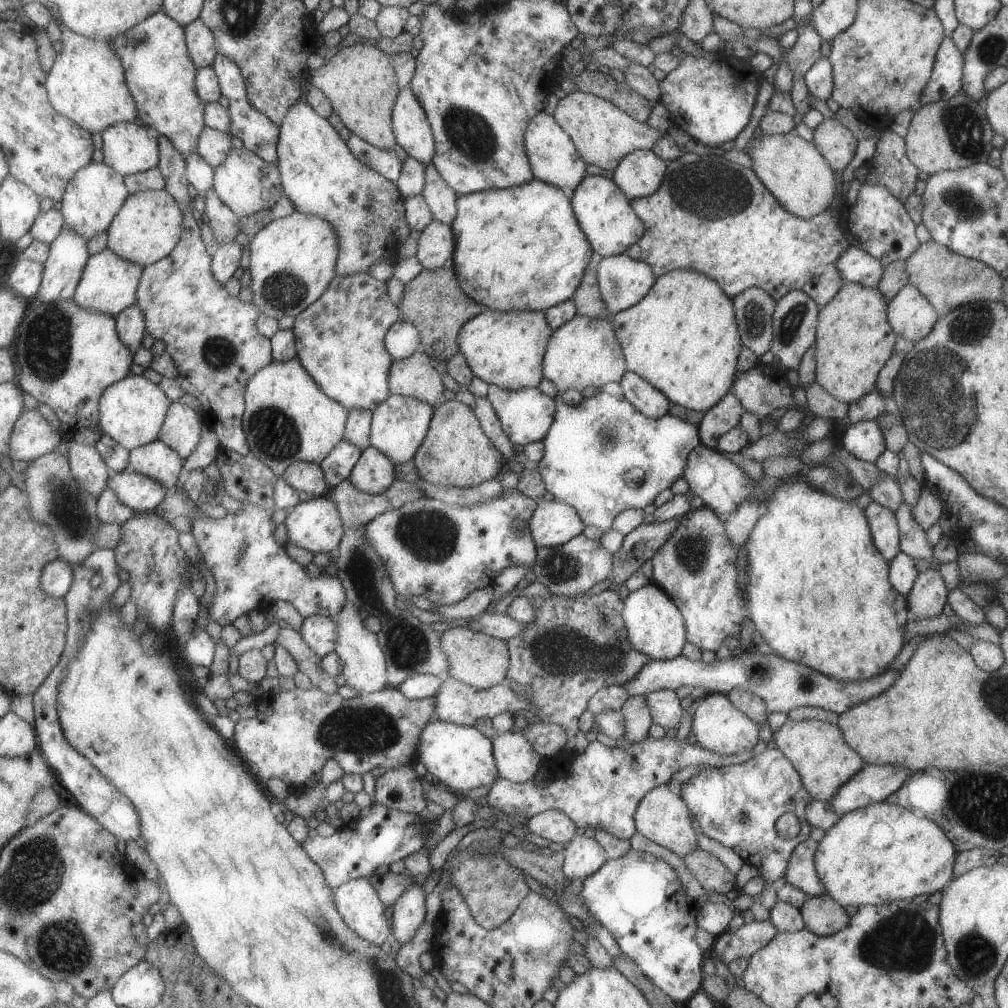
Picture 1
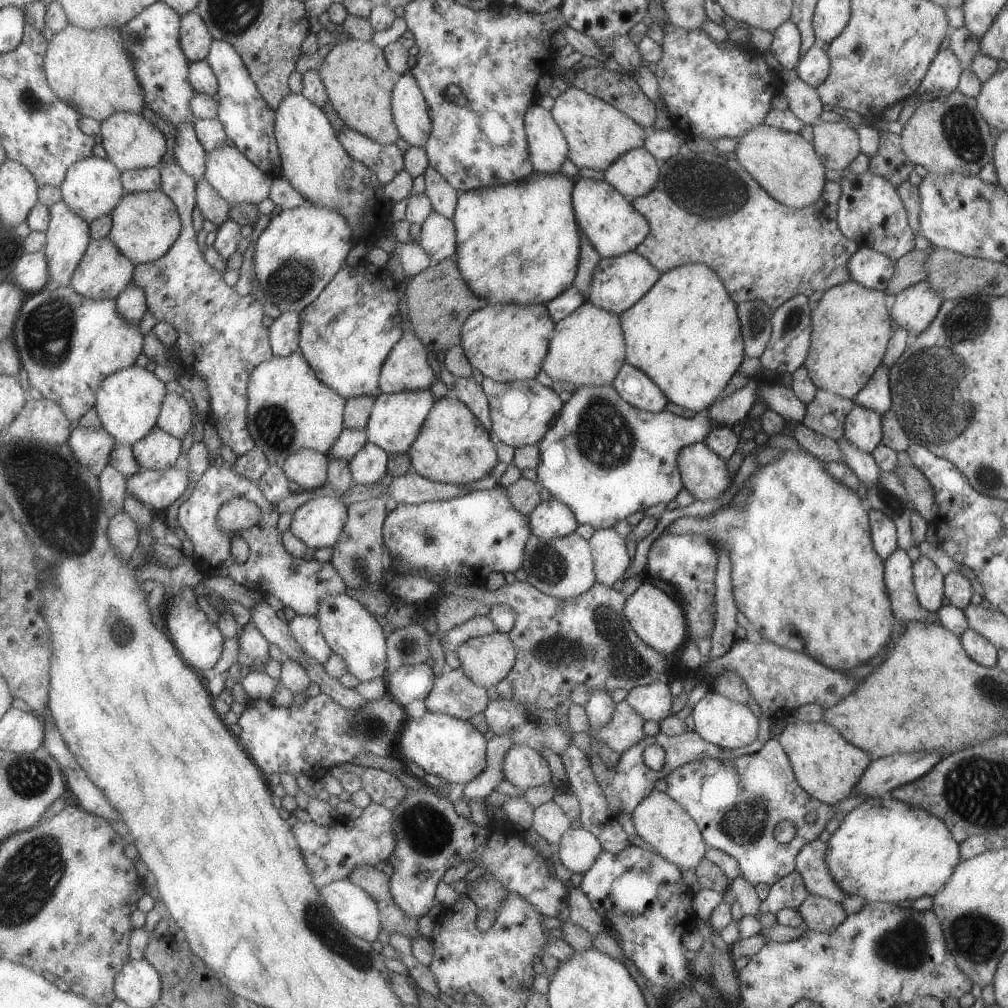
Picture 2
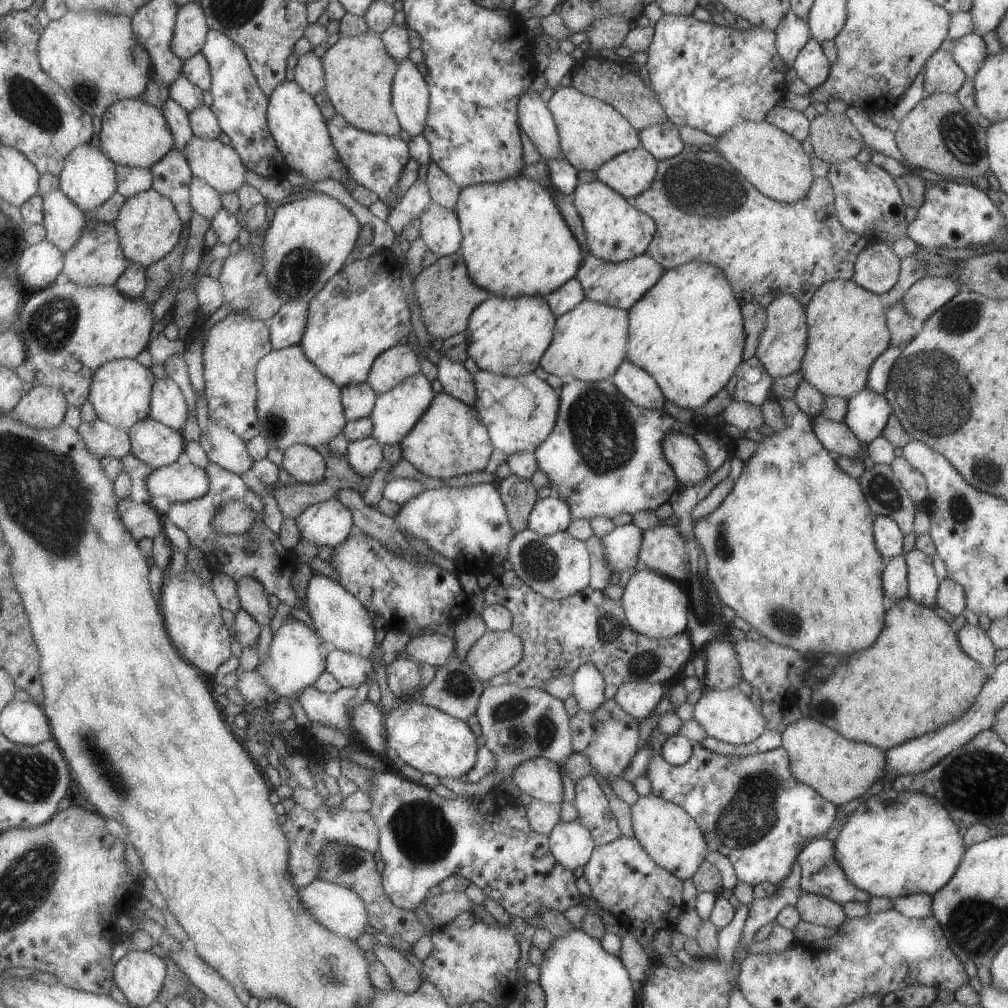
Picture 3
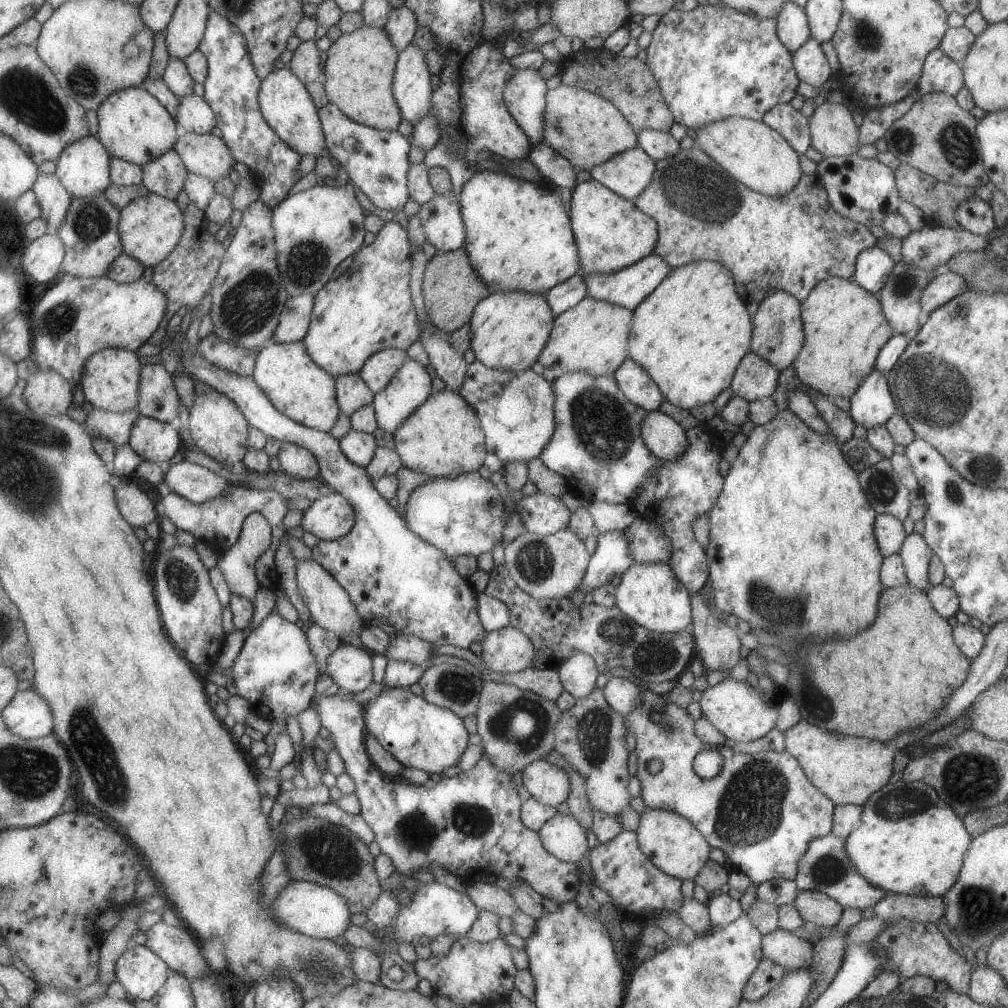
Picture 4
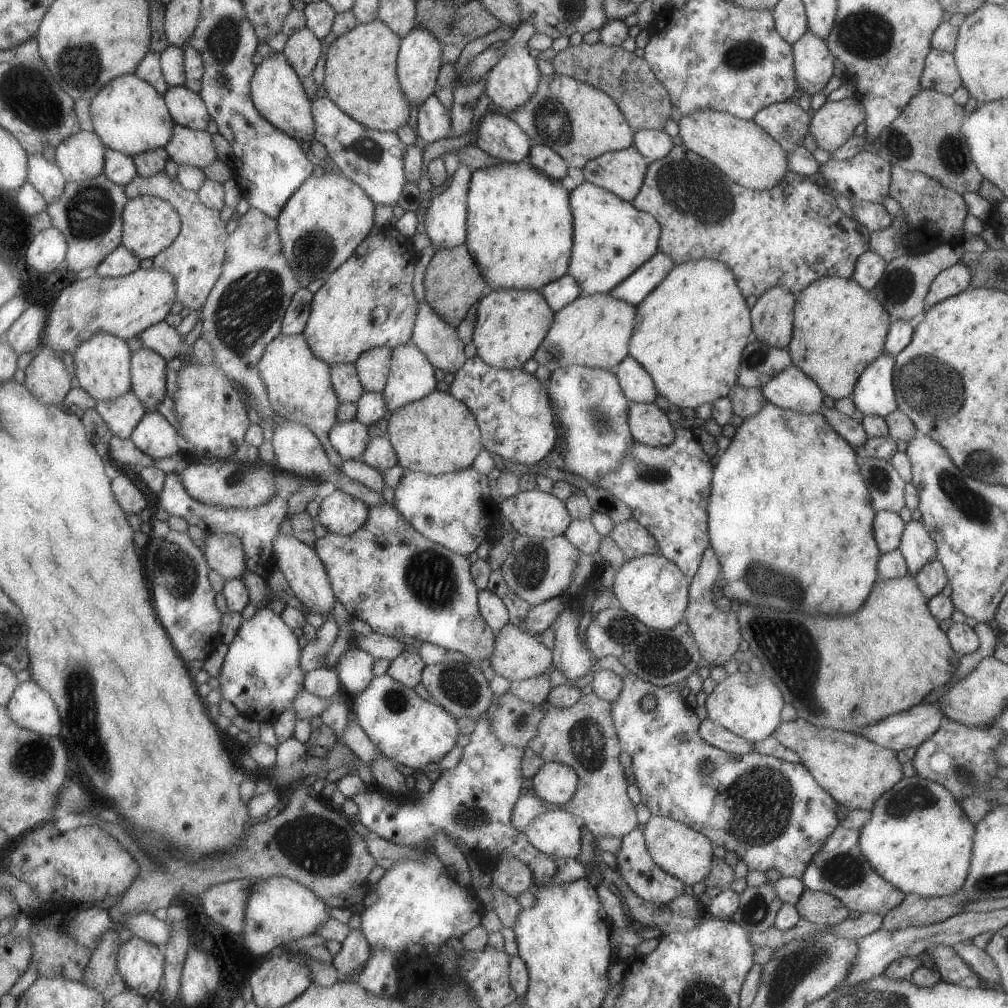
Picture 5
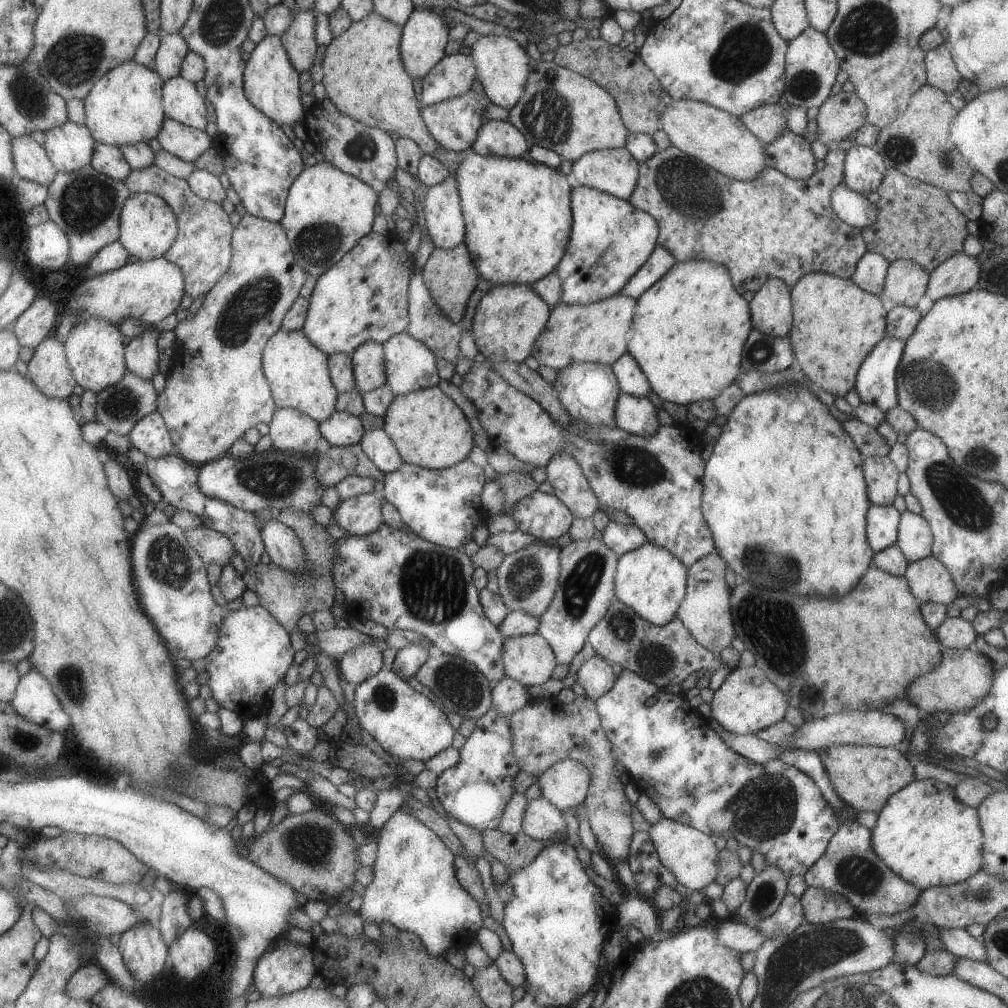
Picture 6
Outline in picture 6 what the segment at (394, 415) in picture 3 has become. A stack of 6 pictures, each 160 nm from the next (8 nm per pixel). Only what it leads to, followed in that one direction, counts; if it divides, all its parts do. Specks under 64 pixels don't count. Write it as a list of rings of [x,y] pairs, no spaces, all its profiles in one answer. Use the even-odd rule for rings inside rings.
[[[399,332],[382,346],[386,384],[394,396],[438,384],[435,356],[419,340]]]

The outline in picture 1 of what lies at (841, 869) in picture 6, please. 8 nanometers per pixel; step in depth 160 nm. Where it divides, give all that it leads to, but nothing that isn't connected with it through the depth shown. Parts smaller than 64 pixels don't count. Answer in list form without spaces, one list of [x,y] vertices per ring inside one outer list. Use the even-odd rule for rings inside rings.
[[[810,838],[802,840],[789,855],[781,882],[802,890],[808,897],[825,894],[822,882],[814,869],[813,855],[817,843]]]

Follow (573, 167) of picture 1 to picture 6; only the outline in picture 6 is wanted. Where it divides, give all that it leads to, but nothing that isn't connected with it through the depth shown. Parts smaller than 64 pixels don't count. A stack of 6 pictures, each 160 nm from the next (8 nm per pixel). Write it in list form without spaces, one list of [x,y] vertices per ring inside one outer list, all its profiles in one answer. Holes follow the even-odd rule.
[[[479,36],[472,44],[469,56],[471,62],[475,66],[477,79],[483,86],[486,97],[493,105],[511,110],[519,101],[523,88],[525,88],[525,80],[529,74],[530,57],[527,50],[511,38],[506,36]]]

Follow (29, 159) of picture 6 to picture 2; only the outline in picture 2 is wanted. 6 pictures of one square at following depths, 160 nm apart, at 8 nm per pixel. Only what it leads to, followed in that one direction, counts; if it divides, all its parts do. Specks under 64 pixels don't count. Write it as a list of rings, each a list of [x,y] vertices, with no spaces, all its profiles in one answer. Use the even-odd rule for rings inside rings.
[[[64,199],[53,203],[48,208],[51,223],[46,233],[48,237],[46,256],[50,260],[51,281],[57,282],[60,287],[71,286],[75,270],[79,269],[79,262],[83,261],[83,256],[91,245],[91,232],[89,232],[91,228],[89,222],[81,215],[75,214],[75,210],[71,210],[71,206]]]

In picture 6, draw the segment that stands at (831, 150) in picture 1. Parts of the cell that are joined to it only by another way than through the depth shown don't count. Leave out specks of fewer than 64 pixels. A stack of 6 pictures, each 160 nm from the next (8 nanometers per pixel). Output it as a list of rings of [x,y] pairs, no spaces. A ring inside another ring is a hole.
[[[839,92],[831,95],[819,106],[817,132],[815,138],[826,145],[838,143],[852,132],[863,126],[866,118],[866,107],[855,95],[855,92]]]

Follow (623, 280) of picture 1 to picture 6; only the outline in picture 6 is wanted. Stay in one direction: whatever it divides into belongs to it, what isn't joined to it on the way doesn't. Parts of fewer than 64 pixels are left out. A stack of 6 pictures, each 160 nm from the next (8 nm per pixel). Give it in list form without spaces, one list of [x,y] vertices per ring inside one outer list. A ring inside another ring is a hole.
[[[656,245],[647,261],[627,280],[627,284],[621,288],[619,293],[637,301],[639,296],[649,286],[655,284],[659,278],[662,278],[673,264],[676,264],[676,261],[671,257],[671,254]]]

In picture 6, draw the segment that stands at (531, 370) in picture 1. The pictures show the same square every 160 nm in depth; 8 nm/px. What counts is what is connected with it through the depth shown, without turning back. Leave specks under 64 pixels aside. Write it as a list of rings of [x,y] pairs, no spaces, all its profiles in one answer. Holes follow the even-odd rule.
[[[527,284],[493,285],[479,300],[472,319],[472,336],[480,357],[490,362],[522,362],[530,356],[535,338],[545,329],[550,307]]]

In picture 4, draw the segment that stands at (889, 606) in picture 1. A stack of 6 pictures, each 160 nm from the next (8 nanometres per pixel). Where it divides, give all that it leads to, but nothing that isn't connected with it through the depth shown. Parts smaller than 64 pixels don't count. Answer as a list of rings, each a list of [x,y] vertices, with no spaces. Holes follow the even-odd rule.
[[[786,409],[778,411],[769,422],[755,425],[746,436],[745,443],[741,444],[741,448],[737,451],[737,456],[729,466],[727,476],[724,477],[719,497],[707,514],[709,544],[704,552],[707,556],[708,579],[712,588],[712,603],[715,605],[715,609],[725,615],[735,615],[738,619],[749,623],[752,629],[769,629],[775,636],[795,638],[795,640],[849,638],[849,636],[857,634],[859,630],[867,628],[867,624],[871,626],[871,622],[875,620],[879,592],[883,588],[879,580],[883,557],[879,553],[874,536],[876,513],[860,488],[858,473],[845,462],[840,444],[831,436],[813,432],[791,410]]]

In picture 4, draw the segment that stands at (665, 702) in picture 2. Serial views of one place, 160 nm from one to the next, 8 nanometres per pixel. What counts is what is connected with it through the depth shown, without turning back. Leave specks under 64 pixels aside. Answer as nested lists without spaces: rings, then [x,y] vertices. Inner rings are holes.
[[[608,676],[601,694],[607,705],[619,715],[625,716],[641,702],[641,690],[633,682],[625,678]]]

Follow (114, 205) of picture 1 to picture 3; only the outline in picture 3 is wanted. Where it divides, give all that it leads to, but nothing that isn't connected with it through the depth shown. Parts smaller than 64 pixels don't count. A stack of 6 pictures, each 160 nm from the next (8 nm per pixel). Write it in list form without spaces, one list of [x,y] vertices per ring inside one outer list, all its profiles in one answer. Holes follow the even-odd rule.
[[[85,144],[77,146],[67,156],[66,166],[60,177],[60,188],[84,211],[98,209],[117,190],[115,164],[100,148]]]

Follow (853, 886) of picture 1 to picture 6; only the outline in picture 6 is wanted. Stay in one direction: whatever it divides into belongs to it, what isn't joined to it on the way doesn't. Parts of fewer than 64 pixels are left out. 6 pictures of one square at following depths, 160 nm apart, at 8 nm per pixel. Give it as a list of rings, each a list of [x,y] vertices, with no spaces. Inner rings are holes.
[[[913,780],[895,794],[879,810],[875,826],[872,827],[871,846],[877,857],[899,878],[911,882],[923,891],[935,886],[950,886],[967,880],[980,871],[983,862],[983,834],[979,827],[975,808],[962,804],[953,792],[953,787],[935,780]]]

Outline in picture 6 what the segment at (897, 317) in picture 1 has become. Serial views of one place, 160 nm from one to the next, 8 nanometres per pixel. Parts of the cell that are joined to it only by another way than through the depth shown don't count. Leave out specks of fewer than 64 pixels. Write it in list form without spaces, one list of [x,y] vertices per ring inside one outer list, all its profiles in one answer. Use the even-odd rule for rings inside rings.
[[[964,253],[953,254],[930,273],[926,295],[937,301],[964,294],[976,287],[977,280],[980,280],[980,267],[976,258]]]

